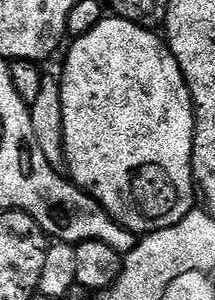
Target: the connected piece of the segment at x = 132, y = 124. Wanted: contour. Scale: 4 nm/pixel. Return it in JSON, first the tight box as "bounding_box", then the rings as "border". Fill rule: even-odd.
{"bounding_box":[61,18,197,234],"border":[[[105,18],[89,34],[74,37],[75,45],[67,52],[67,65],[61,75],[66,171],[73,183],[94,198],[116,223],[136,234],[173,226],[197,200],[197,185],[191,173],[195,104],[171,49],[155,34],[141,24]]]}

